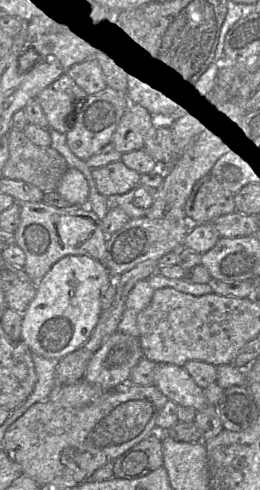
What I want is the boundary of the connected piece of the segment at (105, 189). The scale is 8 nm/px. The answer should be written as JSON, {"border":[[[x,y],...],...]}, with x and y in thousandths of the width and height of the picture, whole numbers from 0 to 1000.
{"border":[[[465,327],[358,343],[350,355],[373,388],[408,404],[477,396],[538,378],[538,355],[496,345]]]}

